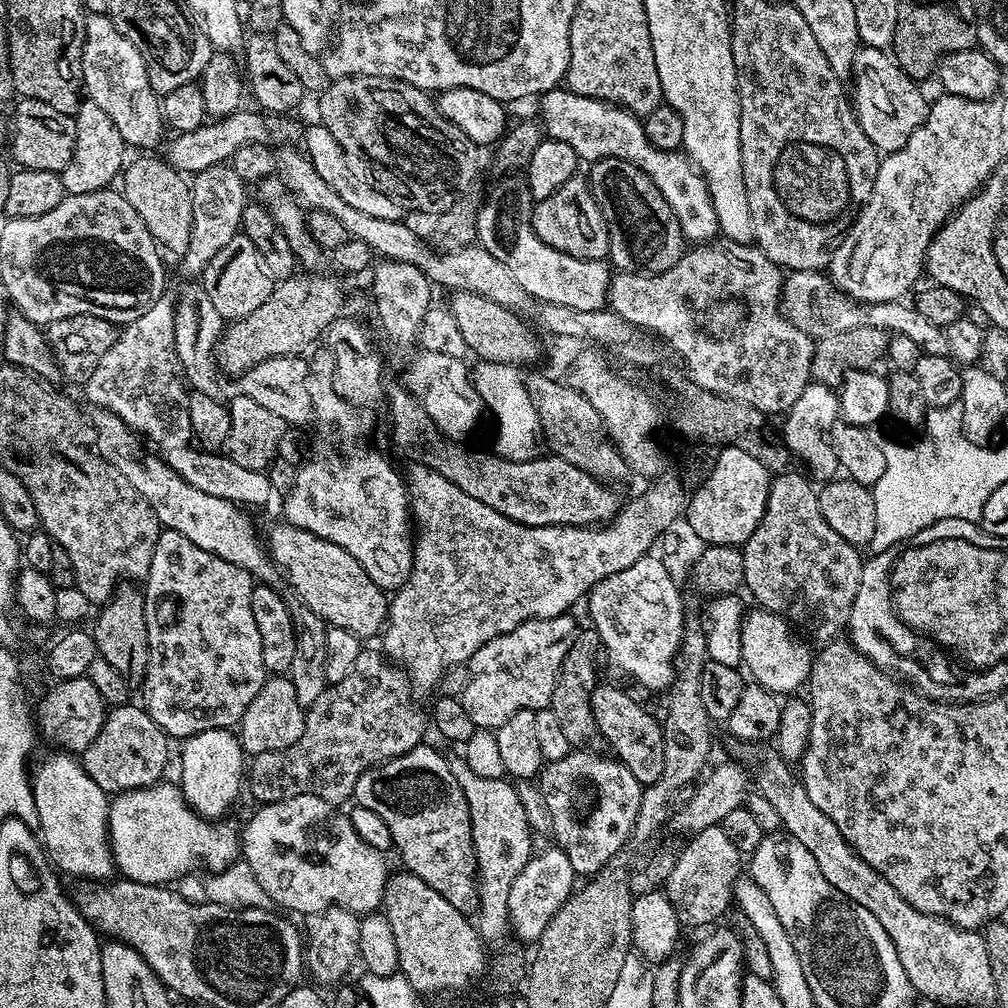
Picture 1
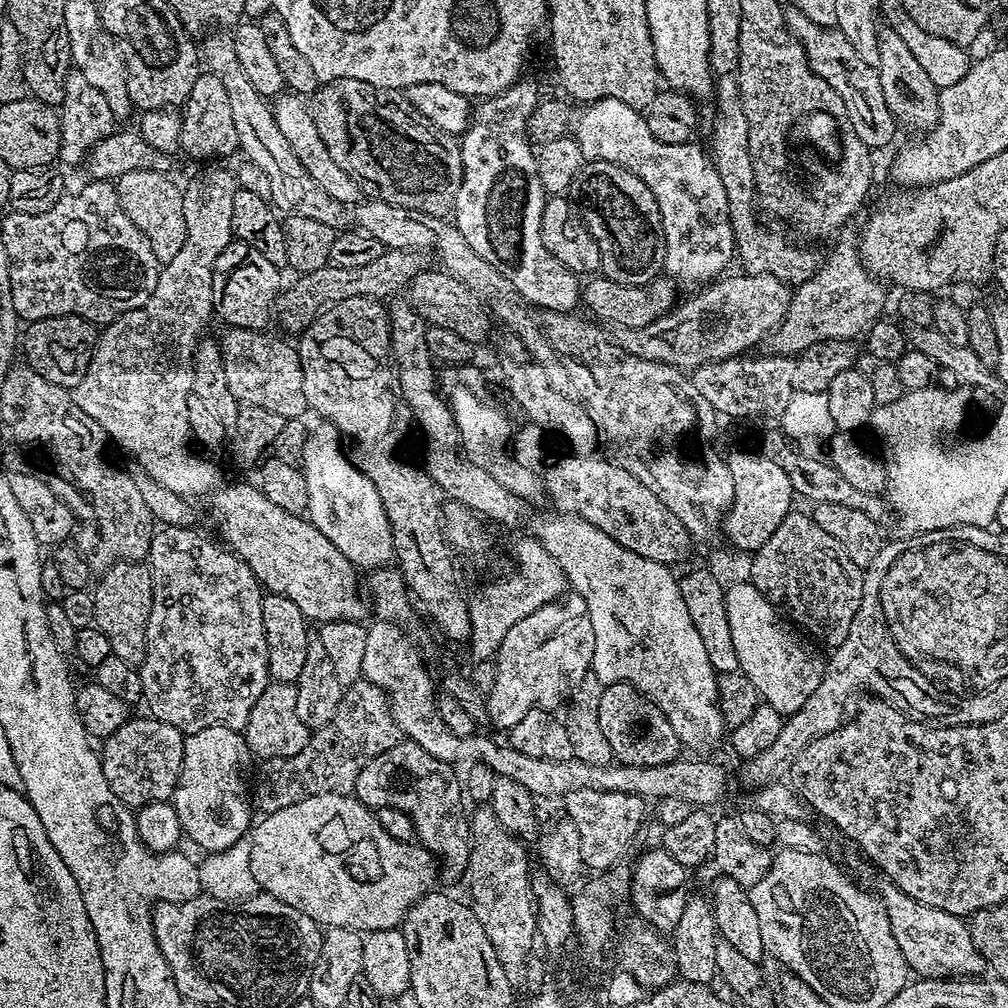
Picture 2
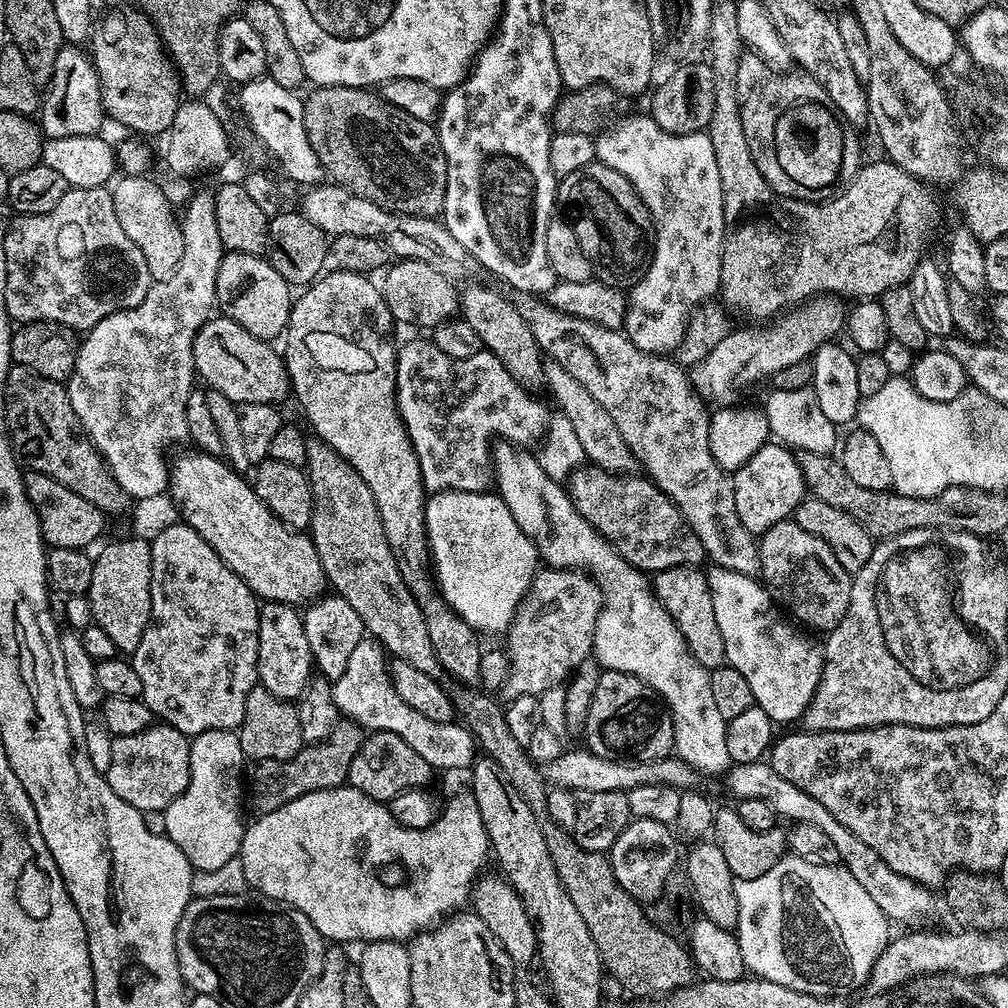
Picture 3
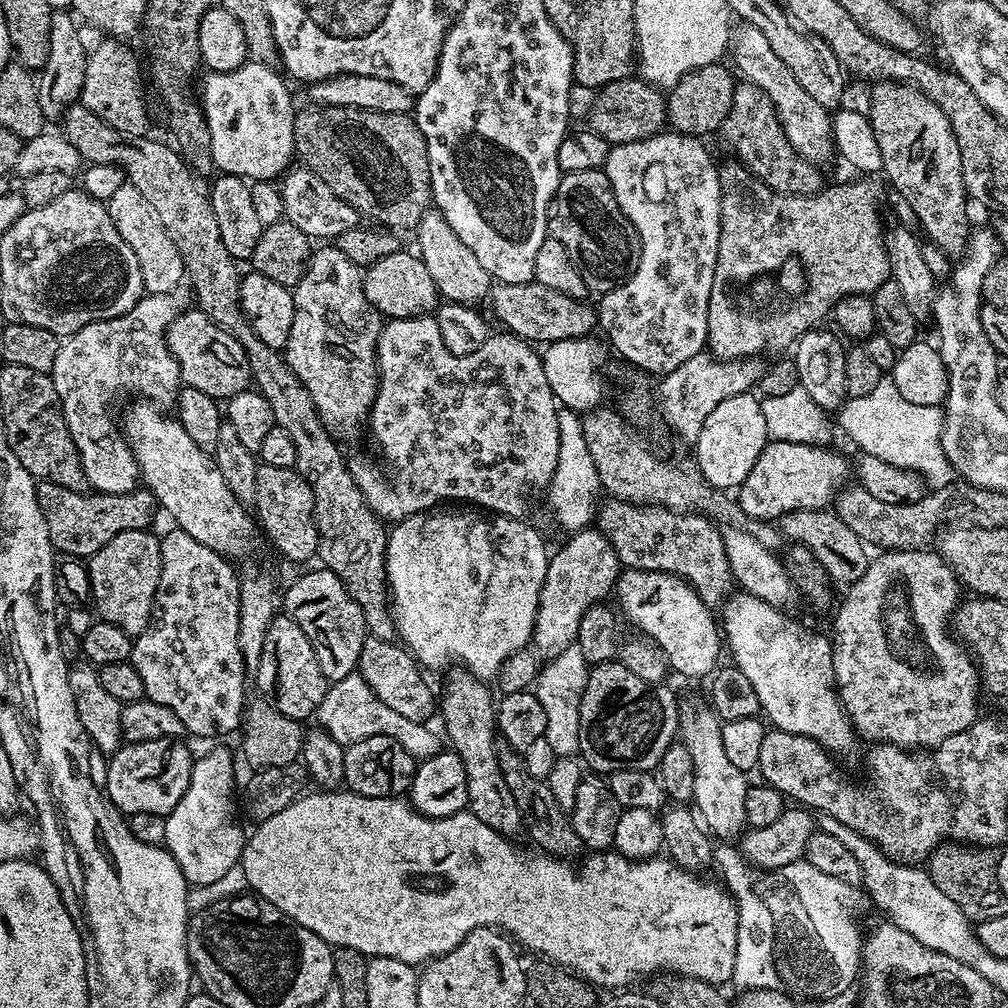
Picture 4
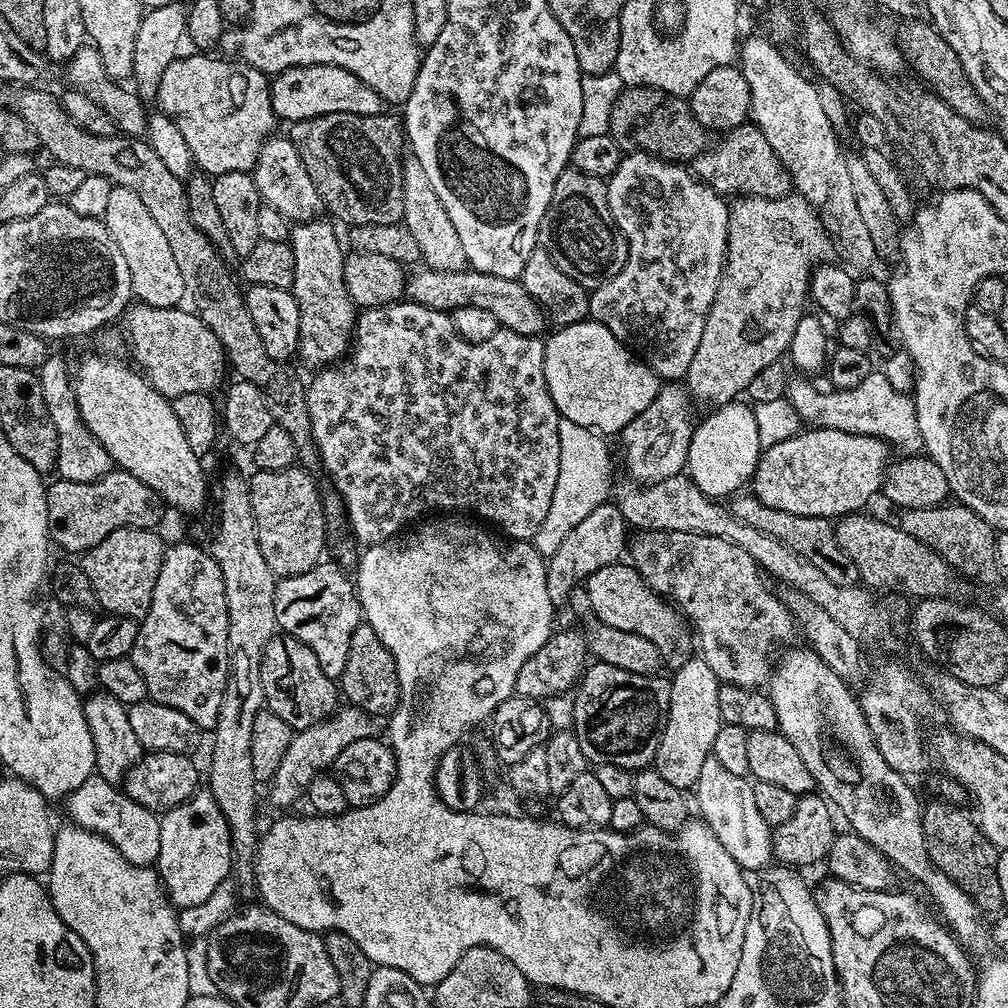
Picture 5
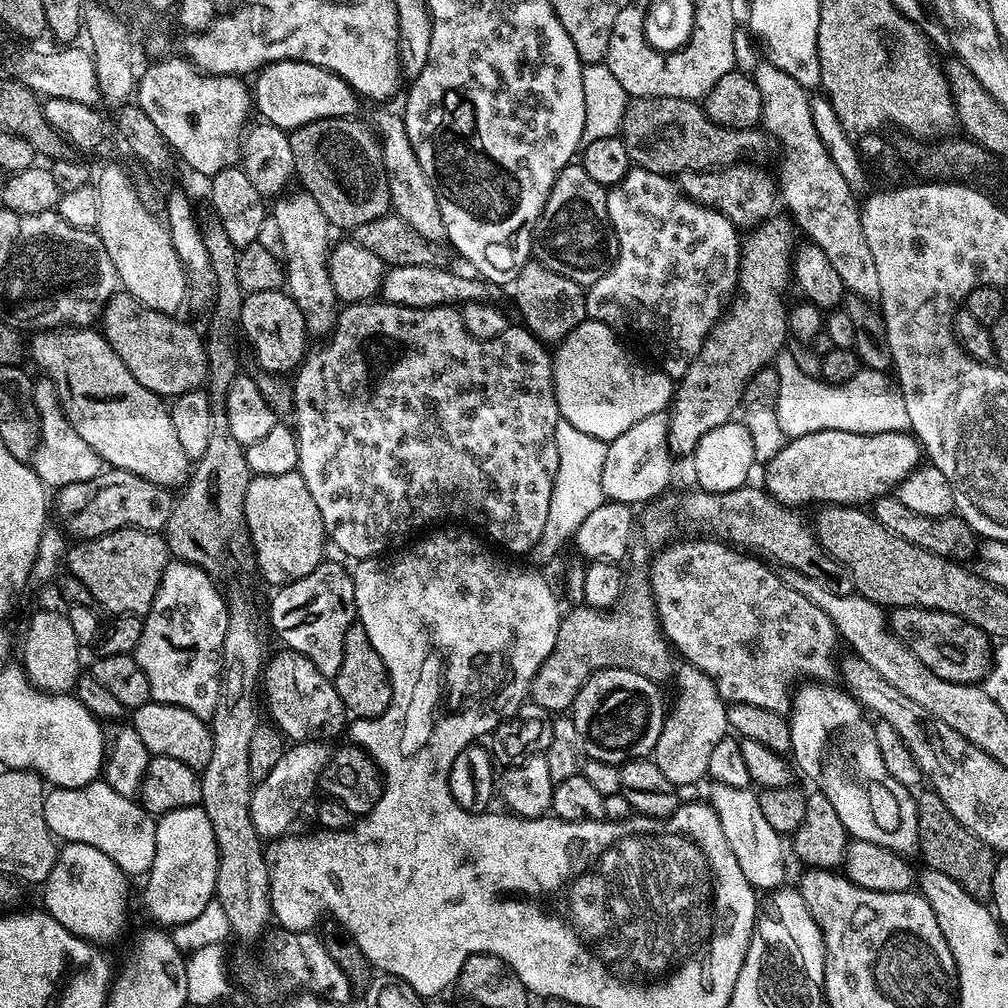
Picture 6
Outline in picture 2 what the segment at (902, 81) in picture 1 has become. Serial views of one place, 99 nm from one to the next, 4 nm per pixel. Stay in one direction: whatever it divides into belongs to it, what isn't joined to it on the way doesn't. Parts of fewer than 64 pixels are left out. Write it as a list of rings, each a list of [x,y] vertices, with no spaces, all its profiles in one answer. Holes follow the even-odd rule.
[[[785,7],[784,28],[796,35],[793,37],[804,48],[809,66],[836,91],[838,98],[842,98],[846,114],[854,126],[854,134],[858,134],[858,138],[862,138],[862,142],[870,150],[886,147],[895,138],[898,123],[887,108],[877,69],[862,60],[862,55],[858,54],[858,50],[843,33],[816,25],[802,14],[802,10]]]

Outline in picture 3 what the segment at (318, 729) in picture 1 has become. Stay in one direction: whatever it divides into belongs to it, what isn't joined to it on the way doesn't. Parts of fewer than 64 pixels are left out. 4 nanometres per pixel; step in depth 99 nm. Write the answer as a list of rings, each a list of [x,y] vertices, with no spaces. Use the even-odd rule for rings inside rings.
[[[341,722],[328,741],[305,746],[294,758],[259,761],[252,772],[252,804],[257,808],[257,813],[265,816],[294,802],[294,798],[302,798],[302,794],[341,787],[348,779],[350,762],[354,762],[365,739],[365,733],[359,724]]]

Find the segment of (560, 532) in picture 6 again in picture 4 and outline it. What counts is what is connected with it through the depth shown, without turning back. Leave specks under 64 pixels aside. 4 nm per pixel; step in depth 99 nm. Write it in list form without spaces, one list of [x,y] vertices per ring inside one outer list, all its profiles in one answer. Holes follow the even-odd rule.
[[[560,408],[558,414],[558,466],[552,475],[550,493],[552,492],[552,512],[556,515],[556,520],[565,528],[565,533],[571,534],[580,532],[589,527],[598,516],[598,499],[596,495],[601,495],[602,489],[598,470],[594,468],[594,458],[590,458],[590,449],[586,446],[584,437],[584,421],[571,408]]]

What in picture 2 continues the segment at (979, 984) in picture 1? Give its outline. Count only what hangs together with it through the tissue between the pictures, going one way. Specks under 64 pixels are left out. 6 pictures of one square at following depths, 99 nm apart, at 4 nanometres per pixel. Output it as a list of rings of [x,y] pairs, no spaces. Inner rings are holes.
[[[880,878],[874,892],[884,905],[890,934],[894,934],[894,942],[898,942],[898,950],[902,950],[902,958],[913,973],[920,976],[960,976],[979,973],[976,971],[985,965],[970,938],[967,923],[961,917],[910,898],[887,878]]]

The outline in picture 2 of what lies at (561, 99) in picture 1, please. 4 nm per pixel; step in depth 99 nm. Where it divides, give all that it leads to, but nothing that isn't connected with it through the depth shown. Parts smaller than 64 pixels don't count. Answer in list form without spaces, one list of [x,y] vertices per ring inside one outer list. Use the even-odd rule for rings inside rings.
[[[618,98],[594,100],[585,108],[574,120],[574,139],[585,161],[605,160],[630,170],[650,186],[650,194],[658,202],[664,231],[664,272],[681,285],[715,281],[734,260],[734,241],[726,189],[709,153],[696,142],[658,142],[643,115],[626,102],[618,102]]]

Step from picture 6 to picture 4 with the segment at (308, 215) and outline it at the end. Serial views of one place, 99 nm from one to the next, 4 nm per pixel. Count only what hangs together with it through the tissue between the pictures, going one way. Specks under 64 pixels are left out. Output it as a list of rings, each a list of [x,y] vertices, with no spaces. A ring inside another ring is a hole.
[[[320,246],[313,251],[312,259],[300,281],[292,292],[294,322],[290,322],[290,338],[282,350],[290,370],[306,386],[318,414],[328,431],[337,441],[352,440],[360,431],[365,431],[372,414],[372,403],[376,397],[378,369],[376,347],[382,327],[382,317],[364,293],[364,277],[342,250],[335,246]]]

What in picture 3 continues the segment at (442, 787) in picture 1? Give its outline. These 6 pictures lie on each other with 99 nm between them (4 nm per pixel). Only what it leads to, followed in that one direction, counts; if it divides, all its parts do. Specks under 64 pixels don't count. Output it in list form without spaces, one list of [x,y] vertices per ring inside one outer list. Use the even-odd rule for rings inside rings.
[[[372,732],[358,750],[354,762],[350,762],[347,783],[357,792],[366,794],[370,798],[387,802],[403,792],[420,790],[425,787],[428,779],[434,776],[434,770],[398,734],[389,732]]]

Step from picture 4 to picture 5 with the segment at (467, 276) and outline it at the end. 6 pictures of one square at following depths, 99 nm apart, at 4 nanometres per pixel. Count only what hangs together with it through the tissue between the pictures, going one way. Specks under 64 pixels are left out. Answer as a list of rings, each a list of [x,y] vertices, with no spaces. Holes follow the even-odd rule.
[[[413,155],[404,161],[402,223],[418,241],[418,250],[427,267],[443,272],[462,272],[469,267],[466,250],[462,250],[462,241],[458,239],[458,230],[454,230],[454,222],[450,222],[450,214],[446,214],[446,206],[438,202],[438,194],[434,194],[434,186],[430,186],[430,178],[426,178],[426,170],[422,170],[422,162],[418,162],[418,158]]]

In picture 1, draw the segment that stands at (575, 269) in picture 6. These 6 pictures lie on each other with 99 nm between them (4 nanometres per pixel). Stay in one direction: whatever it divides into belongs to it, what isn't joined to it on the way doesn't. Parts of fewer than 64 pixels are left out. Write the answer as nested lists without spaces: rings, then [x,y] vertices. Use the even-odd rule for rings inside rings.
[[[602,158],[591,161],[589,168],[592,169],[586,172],[586,179],[609,232],[607,259],[611,267],[633,274],[670,270],[684,255],[686,241],[674,210],[670,210],[670,202],[662,198],[662,190],[641,168],[625,160]]]

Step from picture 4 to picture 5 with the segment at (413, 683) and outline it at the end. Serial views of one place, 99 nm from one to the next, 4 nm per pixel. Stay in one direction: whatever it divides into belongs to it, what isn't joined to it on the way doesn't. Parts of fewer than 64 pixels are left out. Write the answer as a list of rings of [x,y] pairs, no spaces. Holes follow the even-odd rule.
[[[361,622],[354,634],[350,634],[350,654],[346,654],[346,670],[342,670],[338,688],[351,707],[360,708],[373,718],[391,717],[392,711],[398,706],[400,683],[396,663],[390,650],[382,646],[382,642],[366,622]]]

